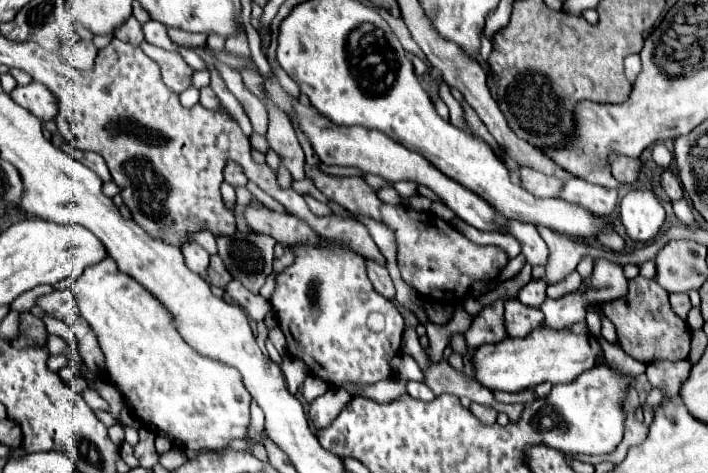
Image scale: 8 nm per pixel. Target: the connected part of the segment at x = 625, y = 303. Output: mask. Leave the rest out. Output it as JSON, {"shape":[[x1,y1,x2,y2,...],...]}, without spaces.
{"shape":[[637,277,629,281,629,295,623,299,615,299,611,303,603,303,603,313,613,321,619,337,619,345,637,361,653,363,659,359,679,361,689,355,691,331,679,315,673,313,669,305,669,293,659,287,657,281]]}

